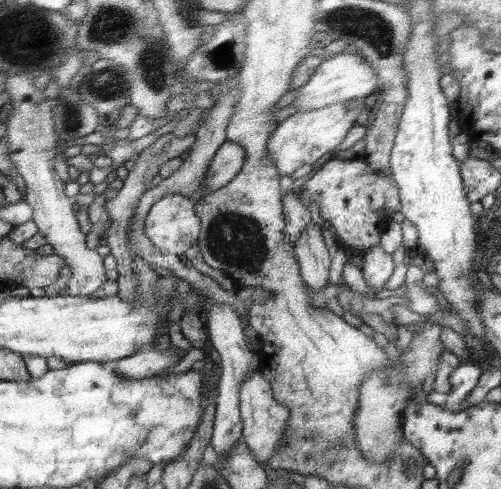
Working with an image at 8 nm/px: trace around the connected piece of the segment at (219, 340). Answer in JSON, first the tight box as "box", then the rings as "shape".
{"box":[200,302,258,460],"shape":[[[205,302],[204,311],[200,312],[208,335],[209,346],[219,353],[221,376],[217,380],[215,399],[214,427],[210,444],[215,448],[218,460],[223,460],[225,454],[242,439],[243,421],[240,414],[240,387],[250,371],[258,371],[258,352],[249,350],[248,342],[243,332],[243,323],[232,305],[226,303]]]}

